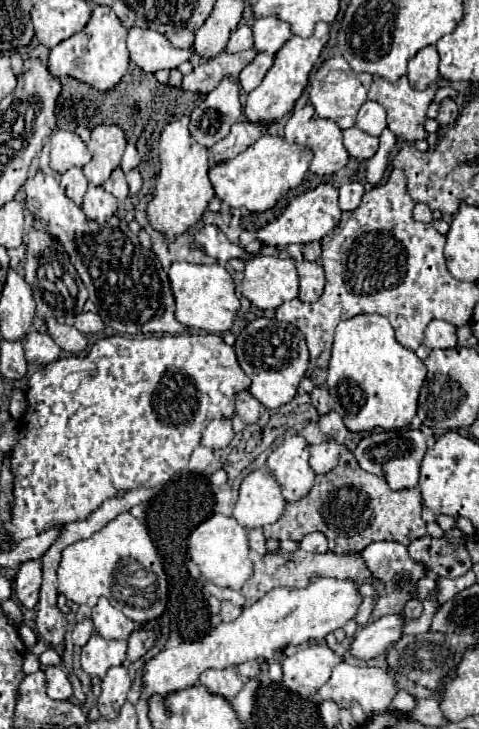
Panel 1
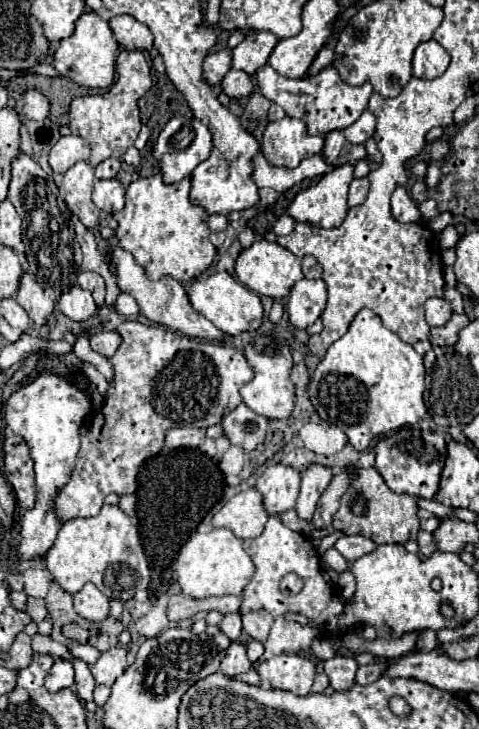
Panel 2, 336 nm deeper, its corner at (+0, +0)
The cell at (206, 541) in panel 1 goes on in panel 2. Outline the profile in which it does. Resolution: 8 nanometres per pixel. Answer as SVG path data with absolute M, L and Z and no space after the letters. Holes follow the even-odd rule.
M214 528L212 532L194 534L182 546L176 558L176 574L182 592L192 598L242 594L244 586L254 574L254 564L242 548L242 540L238 540L234 532L230 532L230 528Z

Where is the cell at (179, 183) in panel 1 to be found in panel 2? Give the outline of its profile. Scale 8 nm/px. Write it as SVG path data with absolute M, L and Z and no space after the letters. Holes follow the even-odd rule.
M162 172L154 178L140 178L130 184L126 190L126 206L116 214L118 246L132 252L152 280L168 274L178 282L190 282L216 258L216 248L208 240L208 212L190 200L190 186L190 178L166 184Z

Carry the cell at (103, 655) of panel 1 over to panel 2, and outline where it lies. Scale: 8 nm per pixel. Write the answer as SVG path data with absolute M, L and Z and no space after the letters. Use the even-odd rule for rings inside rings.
M116 646L112 650L102 652L102 656L96 660L94 666L90 666L96 684L112 686L114 680L126 670L126 650Z

